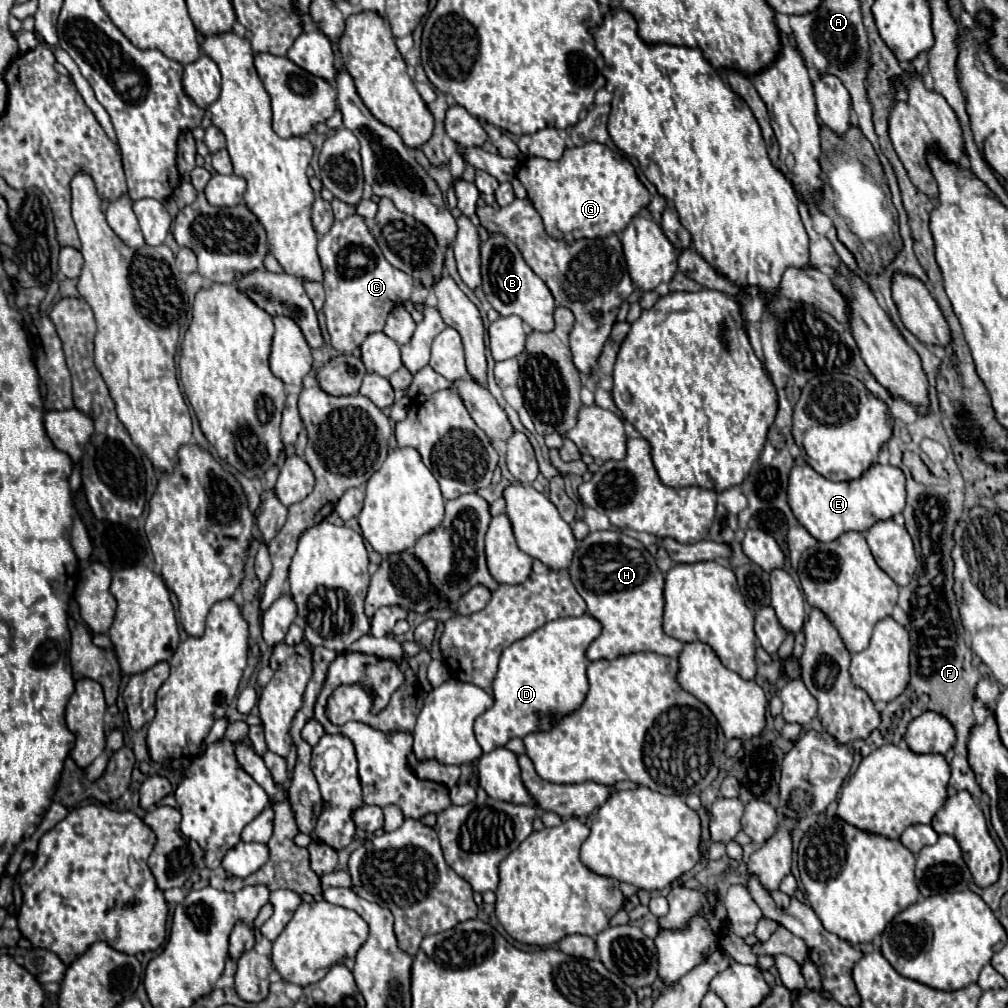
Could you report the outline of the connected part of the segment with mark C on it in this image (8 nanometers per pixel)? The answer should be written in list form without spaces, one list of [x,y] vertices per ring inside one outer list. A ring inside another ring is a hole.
[[[350,215],[344,221],[336,221],[332,231],[320,237],[318,255],[324,269],[324,315],[326,327],[330,333],[330,343],[334,349],[342,353],[356,351],[368,333],[376,333],[384,329],[384,321],[388,313],[406,301],[414,305],[422,305],[428,297],[430,289],[422,283],[416,283],[408,273],[392,267],[378,243],[374,241],[364,217]]]

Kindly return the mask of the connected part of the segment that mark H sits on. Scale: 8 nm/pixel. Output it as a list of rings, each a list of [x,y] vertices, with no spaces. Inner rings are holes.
[[[592,531],[586,539],[578,543],[578,549],[574,553],[572,565],[570,565],[570,577],[574,581],[576,591],[588,605],[588,613],[596,617],[602,623],[602,633],[598,639],[594,639],[586,651],[586,657],[590,661],[596,659],[616,659],[620,655],[640,653],[640,651],[652,651],[664,657],[678,657],[684,643],[680,643],[674,637],[668,637],[662,631],[662,613],[664,613],[664,573],[656,567],[656,559],[646,551],[646,547],[634,539],[624,535],[622,531]]]

